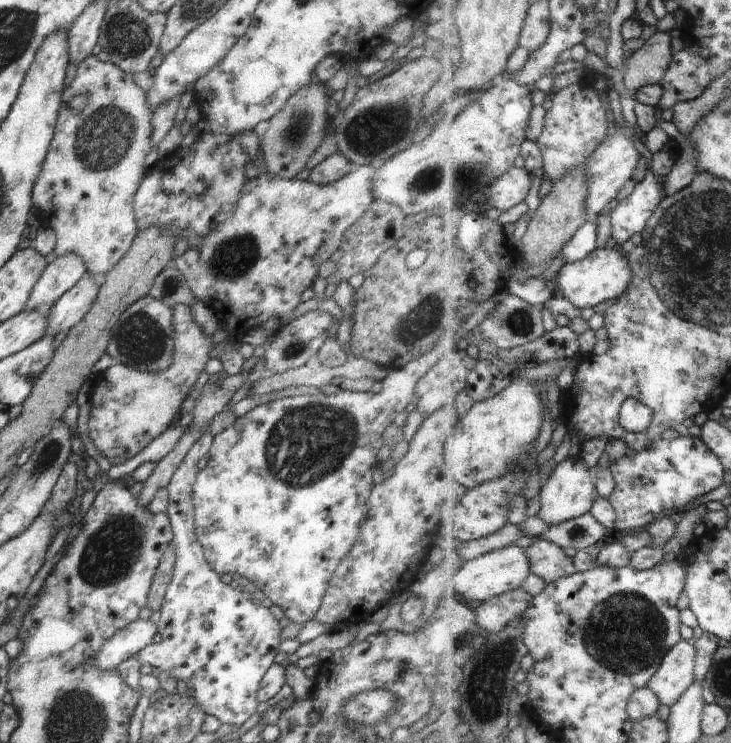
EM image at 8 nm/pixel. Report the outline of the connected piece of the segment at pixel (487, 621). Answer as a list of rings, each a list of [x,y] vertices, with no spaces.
[[[522,587],[477,604],[478,624],[489,633],[503,632],[510,622],[531,607],[534,597]]]

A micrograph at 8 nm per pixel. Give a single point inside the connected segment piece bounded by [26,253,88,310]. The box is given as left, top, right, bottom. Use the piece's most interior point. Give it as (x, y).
(66, 270)

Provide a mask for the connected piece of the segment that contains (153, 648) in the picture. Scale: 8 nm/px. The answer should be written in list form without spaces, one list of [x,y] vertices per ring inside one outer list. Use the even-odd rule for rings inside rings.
[[[208,432],[197,440],[186,453],[184,460],[174,471],[166,488],[168,491],[167,515],[170,519],[176,553],[173,577],[165,592],[165,601],[161,608],[161,618],[157,622],[158,642],[145,646],[136,656],[141,664],[150,664],[162,673],[171,675],[184,682],[190,689],[193,699],[206,715],[216,716],[226,724],[243,724],[256,712],[258,701],[256,693],[261,685],[264,673],[275,662],[283,638],[280,635],[280,621],[262,605],[262,601],[243,589],[234,589],[224,583],[219,574],[206,562],[202,545],[199,544],[194,524],[192,487],[198,469],[196,464],[210,450],[213,438]]]

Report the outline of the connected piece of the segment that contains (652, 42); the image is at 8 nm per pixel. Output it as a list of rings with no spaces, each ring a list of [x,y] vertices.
[[[658,30],[641,49],[627,55],[624,70],[627,88],[636,92],[646,85],[662,85],[675,57],[672,32]]]

